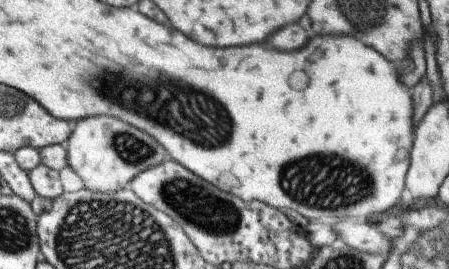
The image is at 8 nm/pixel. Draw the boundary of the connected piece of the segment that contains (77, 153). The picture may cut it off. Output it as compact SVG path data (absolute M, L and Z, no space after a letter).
M111 116L85 117L76 120L67 148L67 162L83 180L85 188L95 192L115 192L123 188L135 174L157 166L167 158L167 152L145 132Z

